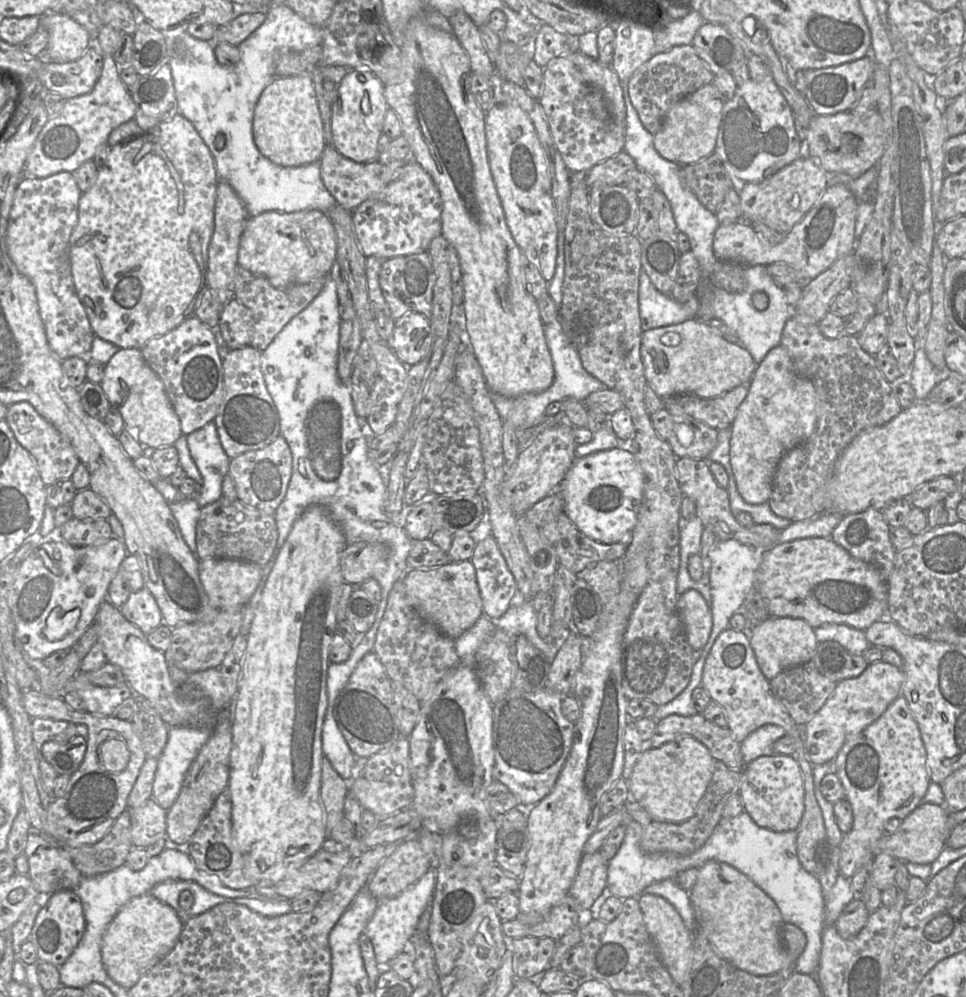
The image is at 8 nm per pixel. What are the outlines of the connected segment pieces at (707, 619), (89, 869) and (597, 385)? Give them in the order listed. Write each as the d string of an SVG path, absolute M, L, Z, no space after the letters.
M689 589L679 596L679 610L689 645L694 651L703 650L713 626L711 609L697 590Z
M126 809L115 820L108 833L97 843L64 847L83 877L94 877L117 869L126 863L133 848L129 810Z
M559 319L544 324L544 334L555 372L551 387L556 392L551 399L584 402L591 393L608 388L584 369L577 348L565 333Z

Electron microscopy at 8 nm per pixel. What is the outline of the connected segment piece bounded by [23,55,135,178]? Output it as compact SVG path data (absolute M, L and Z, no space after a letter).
M104 55L102 72L92 91L67 99L59 115L49 117L27 157L23 178L46 178L62 171L73 173L84 162L92 160L100 146L107 144L109 135L114 129L135 118L135 103L130 91L119 77L119 69L113 55Z

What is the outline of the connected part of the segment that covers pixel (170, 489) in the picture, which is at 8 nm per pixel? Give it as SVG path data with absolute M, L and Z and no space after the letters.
M159 479L152 484L170 503L171 511L178 522L182 537L192 553L196 555L196 527L200 518L201 507L195 498L183 497L169 479Z

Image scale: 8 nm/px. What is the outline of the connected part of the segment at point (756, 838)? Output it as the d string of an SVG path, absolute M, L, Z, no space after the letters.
M745 811L731 819L722 818L701 848L684 858L678 857L677 873L688 868L700 868L710 860L727 863L748 876L774 900L784 922L802 929L807 943L796 962L796 972L815 975L825 926L834 925L845 906L854 899L850 879L840 874L826 903L819 879L800 864L797 832L774 832L762 828Z

